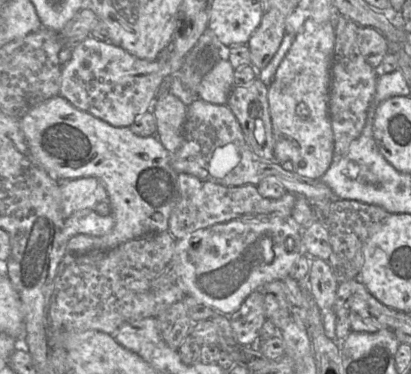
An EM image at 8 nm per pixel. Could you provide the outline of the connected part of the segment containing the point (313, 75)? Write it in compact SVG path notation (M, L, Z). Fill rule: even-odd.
M334 19L333 21L327 21L322 23L316 23L313 20L307 20L304 25L304 30L294 37L290 50L280 63L275 73L275 77L271 85L268 87L269 112L271 116L271 123L275 141L274 145L275 161L287 170L291 170L300 176L314 180L319 180L323 176L323 174L330 167L334 158L334 134L330 118L330 88L332 81L332 65L334 58L335 43L336 43L336 35L334 28Z

